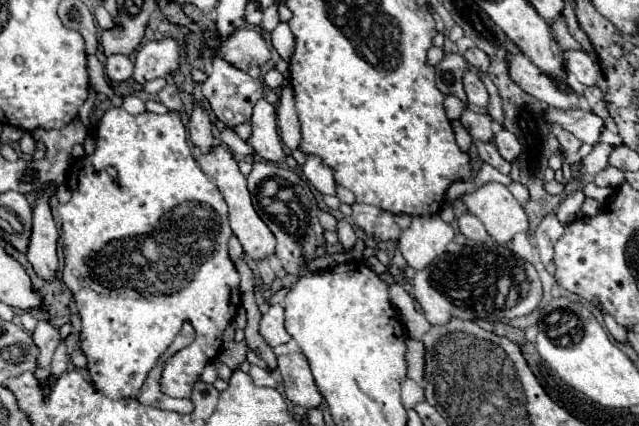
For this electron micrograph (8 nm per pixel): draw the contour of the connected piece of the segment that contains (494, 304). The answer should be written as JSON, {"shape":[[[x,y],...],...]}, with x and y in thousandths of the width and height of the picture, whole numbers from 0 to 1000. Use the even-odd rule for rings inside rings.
{"shape":[[[750,573],[706,592],[703,624],[700,601],[684,606],[665,634],[649,638],[646,676],[653,681],[649,700],[662,718],[671,761],[696,761],[703,746],[750,746],[762,756],[784,756],[781,746],[800,751],[831,737],[850,695],[847,657],[834,620],[781,573]]]}

